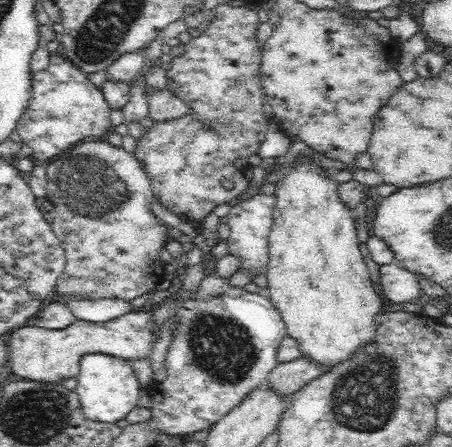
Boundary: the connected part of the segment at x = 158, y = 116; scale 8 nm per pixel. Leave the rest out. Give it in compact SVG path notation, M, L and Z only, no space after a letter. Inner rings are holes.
M168 88L154 90L152 94L147 96L147 100L149 105L148 116L155 124L184 117L191 112L191 108Z

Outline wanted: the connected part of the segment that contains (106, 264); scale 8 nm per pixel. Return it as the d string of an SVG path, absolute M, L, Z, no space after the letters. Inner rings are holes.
M89 141L77 144L76 148L56 157L46 168L46 197L54 204L51 211L52 231L60 238L66 264L57 280L55 290L60 296L90 298L121 298L132 300L151 291L165 279L165 263L160 252L170 239L170 228L152 211L155 200L146 169L121 146L112 146L105 141Z

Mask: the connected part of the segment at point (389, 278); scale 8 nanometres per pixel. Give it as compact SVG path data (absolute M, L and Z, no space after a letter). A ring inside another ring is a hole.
M394 262L379 268L380 279L377 286L387 302L421 302L424 294L416 281L416 273Z

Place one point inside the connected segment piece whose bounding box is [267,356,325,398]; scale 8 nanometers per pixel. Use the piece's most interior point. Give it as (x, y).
(288, 377)

